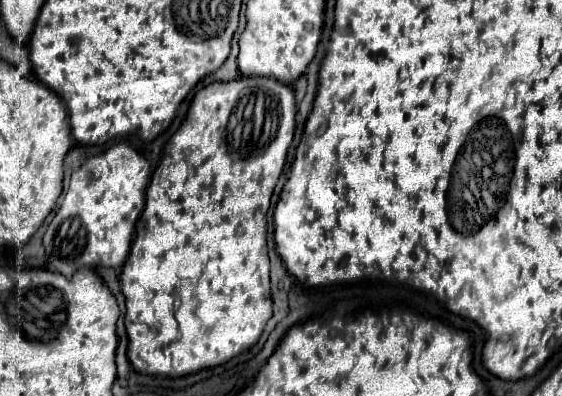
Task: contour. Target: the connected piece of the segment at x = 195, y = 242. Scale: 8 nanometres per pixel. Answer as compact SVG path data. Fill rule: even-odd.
M241 76L231 82L211 82L203 90L199 90L191 100L185 120L167 142L161 164L153 172L151 184L147 188L147 196L145 196L145 214L141 214L135 224L129 258L121 270L121 290L127 302L127 314L125 314L125 328L129 334L127 356L137 372L151 374L151 376L165 374L171 378L185 376L201 368L213 368L213 366L225 364L233 356L251 348L259 340L267 320L271 318L270 261L265 252L267 250L267 244L265 244L267 210L269 210L273 188L285 166L287 150L293 142L295 114L297 114L297 100L295 100L293 88L275 78L261 78L261 76Z

